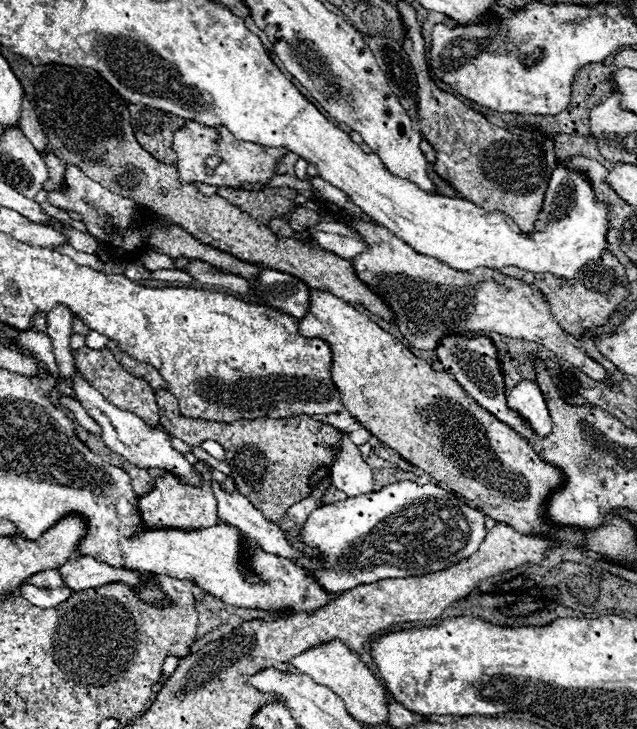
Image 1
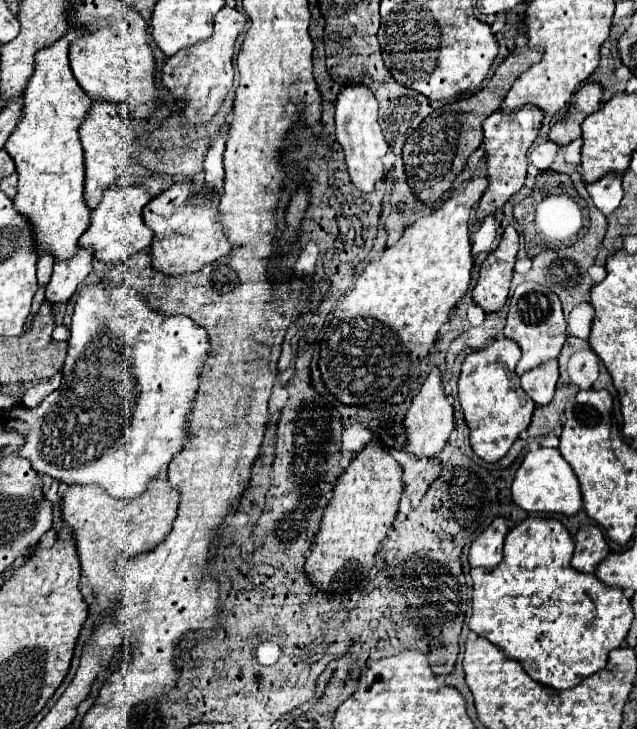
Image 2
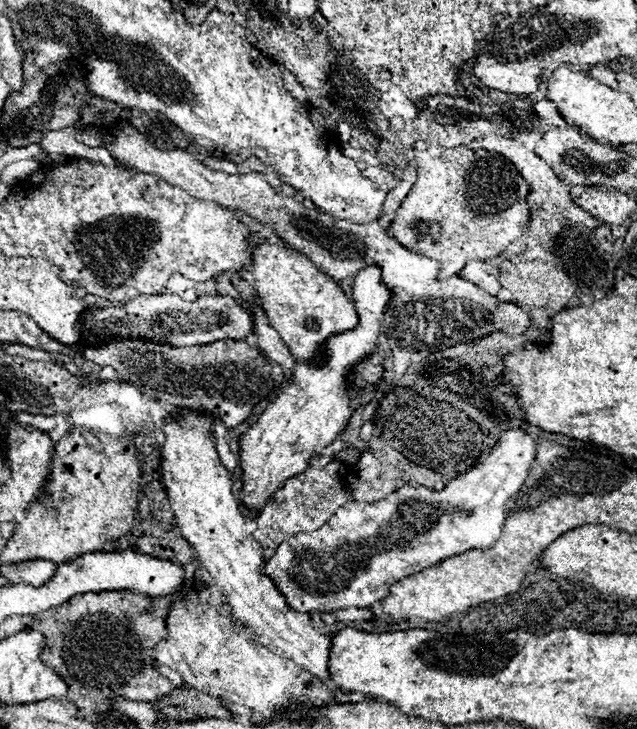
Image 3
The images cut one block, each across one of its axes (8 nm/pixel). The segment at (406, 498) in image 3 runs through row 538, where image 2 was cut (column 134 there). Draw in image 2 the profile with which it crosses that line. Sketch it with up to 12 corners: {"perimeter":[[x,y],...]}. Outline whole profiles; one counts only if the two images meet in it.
{"perimeter":[[84,286],[62,384],[6,426],[138,498],[182,450],[206,330]]}

